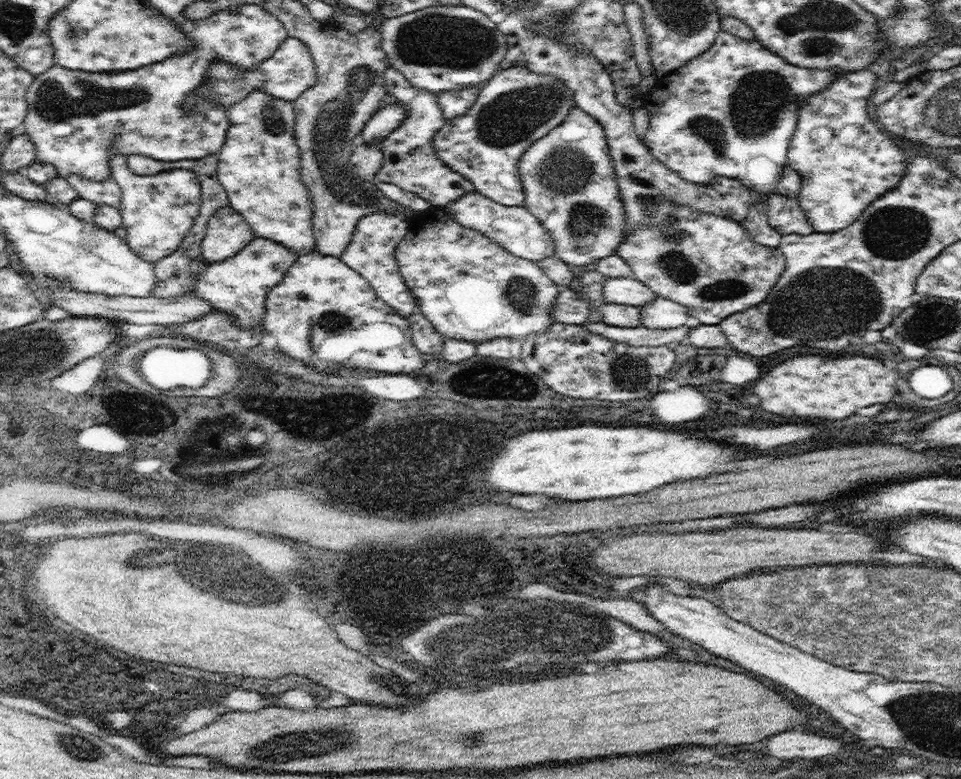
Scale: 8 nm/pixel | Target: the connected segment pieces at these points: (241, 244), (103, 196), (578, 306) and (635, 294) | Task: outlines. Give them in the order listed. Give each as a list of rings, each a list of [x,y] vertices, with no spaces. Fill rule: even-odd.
[[[229,204],[212,213],[201,242],[201,255],[210,263],[220,262],[236,256],[255,237],[248,221]]]
[[[71,174],[66,180],[74,187],[78,198],[95,202],[97,205],[112,205],[120,210],[122,192],[120,185],[112,177],[98,182],[79,174]]]
[[[566,289],[558,293],[555,305],[551,310],[551,317],[555,322],[566,324],[588,323],[589,304],[580,290]]]
[[[607,277],[603,288],[605,302],[644,306],[656,300],[657,294],[643,282],[632,277]]]

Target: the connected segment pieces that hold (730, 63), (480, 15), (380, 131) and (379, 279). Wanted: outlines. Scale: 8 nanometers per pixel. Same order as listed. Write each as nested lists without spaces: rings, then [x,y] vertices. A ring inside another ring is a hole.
[[[721,31],[708,50],[705,50],[700,56],[693,58],[686,66],[682,66],[676,72],[658,79],[652,93],[649,92],[643,96],[642,103],[644,104],[644,108],[649,112],[649,127],[645,134],[645,140],[642,140],[642,142],[649,148],[651,155],[657,161],[660,161],[670,170],[677,172],[685,181],[690,181],[698,185],[711,185],[711,182],[716,177],[726,177],[740,181],[742,185],[747,186],[750,190],[757,193],[769,195],[777,189],[778,183],[782,178],[782,173],[784,172],[784,167],[787,165],[787,152],[790,146],[790,139],[793,137],[801,106],[804,106],[804,102],[808,100],[808,97],[827,89],[844,73],[847,73],[847,71],[840,68],[829,68],[828,70],[820,71],[816,68],[804,69],[800,68],[800,66],[794,66],[785,58],[768,50],[756,39],[752,40],[752,42],[744,42],[744,40],[740,40],[738,36],[730,32]]]
[[[432,6],[402,16],[385,19],[378,28],[381,45],[389,64],[402,73],[416,88],[429,90],[436,96],[444,91],[462,90],[487,83],[499,72],[499,64],[506,54],[508,44],[497,24],[482,11],[468,6]]]
[[[398,102],[382,105],[361,130],[359,141],[365,144],[379,144],[383,138],[400,126],[407,112],[406,107],[402,107]]]
[[[402,211],[379,212],[360,218],[350,244],[344,249],[341,259],[361,274],[375,290],[376,296],[388,303],[400,316],[408,318],[418,309],[416,297],[406,286],[400,274],[395,250],[407,233],[407,216]]]

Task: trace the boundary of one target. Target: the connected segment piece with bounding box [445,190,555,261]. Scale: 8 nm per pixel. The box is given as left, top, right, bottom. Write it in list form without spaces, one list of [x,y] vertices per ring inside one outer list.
[[[475,190],[451,202],[445,207],[445,210],[458,224],[480,231],[492,242],[500,244],[510,254],[515,254],[517,257],[529,261],[539,261],[554,254],[552,237],[536,218],[536,215],[532,214],[524,205],[504,206]]]

